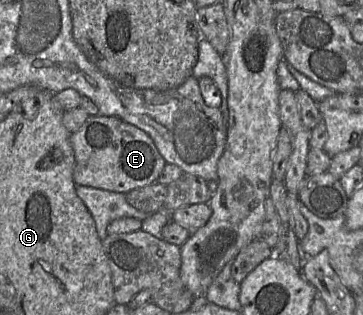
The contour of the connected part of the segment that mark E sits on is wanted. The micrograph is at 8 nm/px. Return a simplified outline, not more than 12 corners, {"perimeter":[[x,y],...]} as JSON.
{"perimeter":[[90,116],[71,133],[76,185],[125,194],[166,164],[146,132]]}

